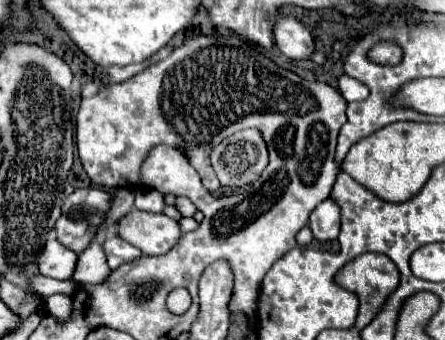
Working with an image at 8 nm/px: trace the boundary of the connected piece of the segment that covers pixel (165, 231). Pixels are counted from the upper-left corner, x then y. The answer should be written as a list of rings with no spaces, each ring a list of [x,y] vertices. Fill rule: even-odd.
[[[132,210],[118,222],[118,236],[148,256],[166,254],[182,236],[180,224],[166,214]]]

